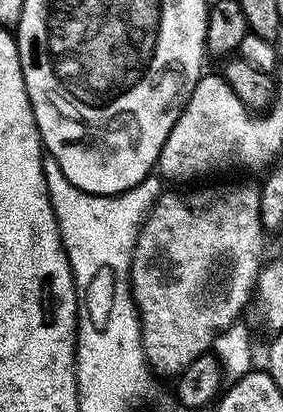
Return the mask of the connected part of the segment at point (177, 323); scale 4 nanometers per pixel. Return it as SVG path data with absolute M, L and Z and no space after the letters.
M207 185L204 189L195 189L199 187L191 187L188 193L170 193L170 191L164 191L159 194L159 197L156 199L155 204L147 210L144 218L143 225L139 229L139 238L135 244L135 250L133 251L133 259L131 260L131 294L135 300L135 306L139 309L139 326L143 332L143 356L145 358L146 364L150 366L156 374L159 373L172 373L172 375L178 375L182 372L183 369L189 367L191 363L199 356L206 354L208 350L212 348L214 343L215 336L218 333L223 332L226 328L230 327L231 324L238 322L241 315L239 312L247 305L247 300L252 300L253 290L255 288L255 282L259 276L259 271L261 268L261 260L259 261L259 256L263 253L263 237L265 237L265 230L261 221L261 207L259 206L259 192L260 190L254 185Z

